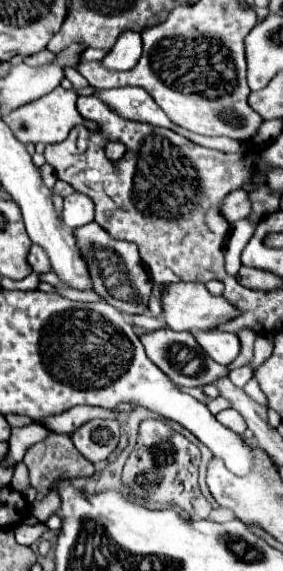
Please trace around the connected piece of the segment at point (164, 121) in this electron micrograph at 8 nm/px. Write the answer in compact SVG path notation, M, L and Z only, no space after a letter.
M119 87L119 89L97 89L97 97L101 97L107 105L111 105L121 117L131 121L145 121L157 127L167 127L179 135L183 135L183 127L175 125L163 109L153 101L153 97L141 87Z

